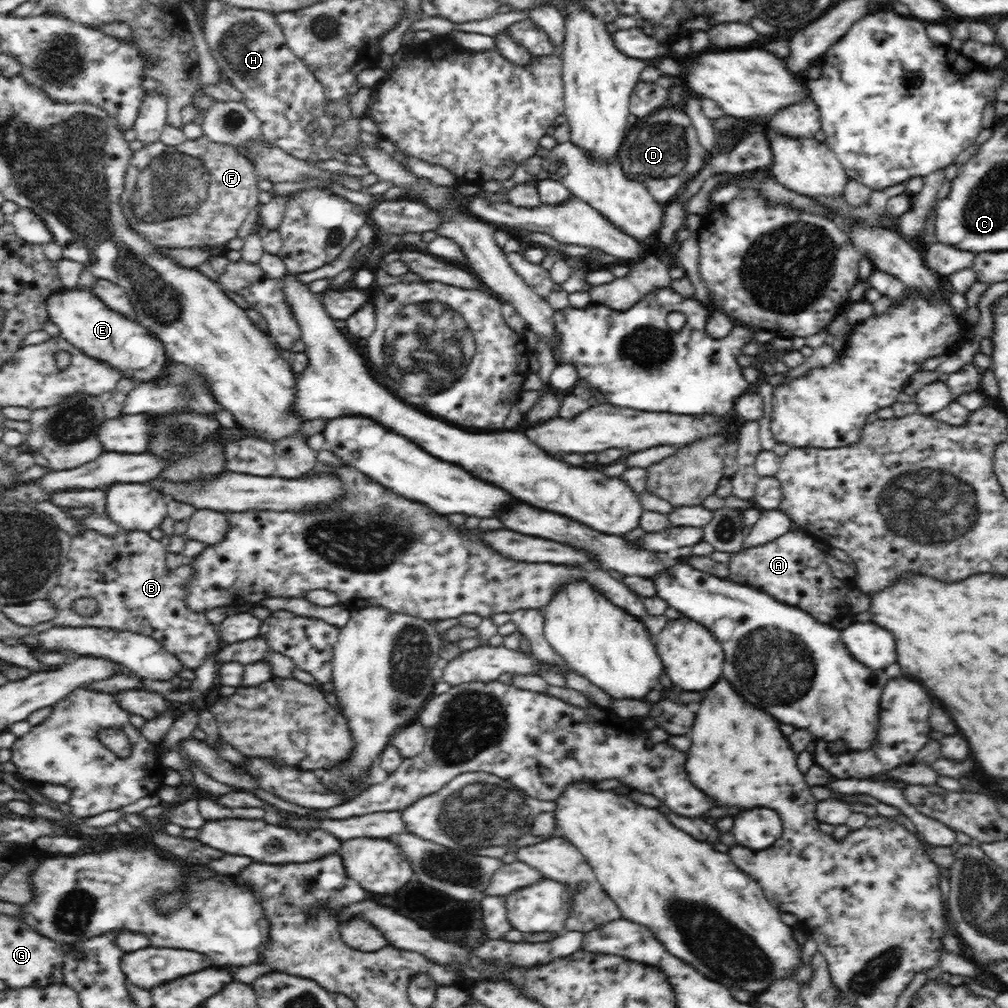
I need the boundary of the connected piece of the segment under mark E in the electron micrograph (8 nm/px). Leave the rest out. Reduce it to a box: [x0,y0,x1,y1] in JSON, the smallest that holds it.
[44,288,167,382]

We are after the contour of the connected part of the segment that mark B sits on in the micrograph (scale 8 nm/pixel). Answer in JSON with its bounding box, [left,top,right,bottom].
[46,530,221,671]

